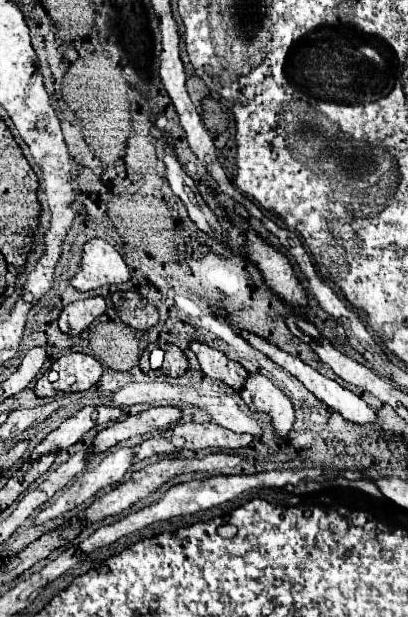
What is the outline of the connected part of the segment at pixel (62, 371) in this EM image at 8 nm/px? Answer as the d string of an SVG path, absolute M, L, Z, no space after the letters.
M76 352L76 354L66 354L60 356L54 364L54 370L58 370L58 380L52 382L50 392L54 390L64 390L64 392L78 392L78 390L88 390L92 384L96 384L104 372L102 364L94 360L88 354Z

